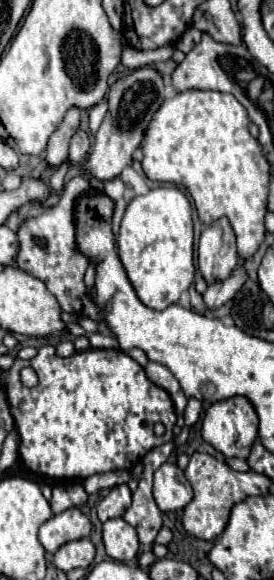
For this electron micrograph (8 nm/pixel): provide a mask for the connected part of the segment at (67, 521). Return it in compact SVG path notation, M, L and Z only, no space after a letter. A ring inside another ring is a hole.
M71 507L59 515L53 515L47 523L39 529L39 541L45 547L45 551L55 553L63 543L85 539L91 533L91 521L77 509Z

